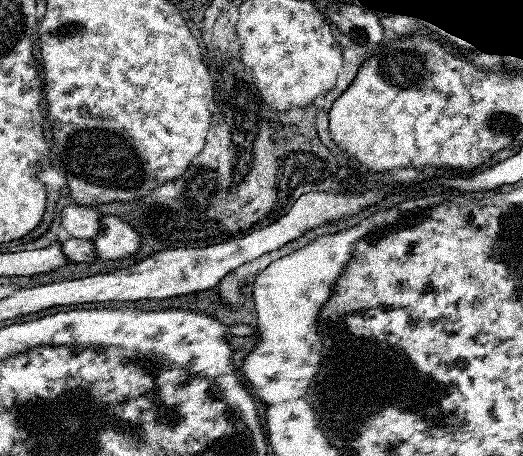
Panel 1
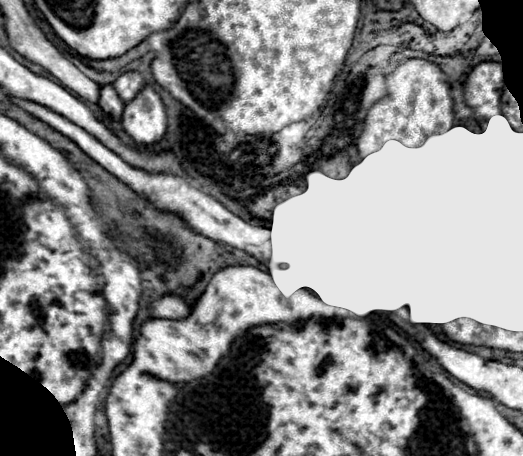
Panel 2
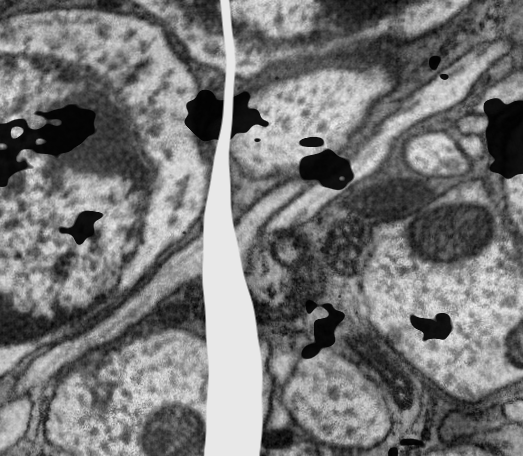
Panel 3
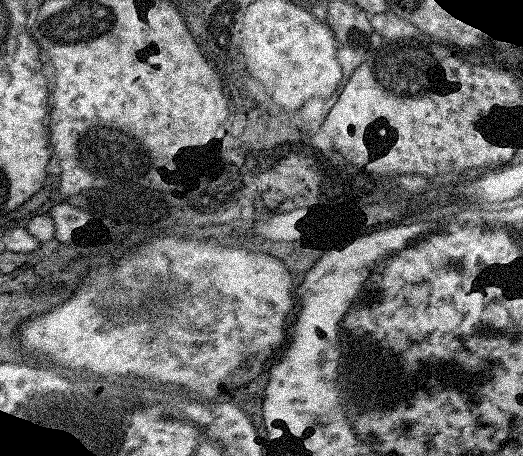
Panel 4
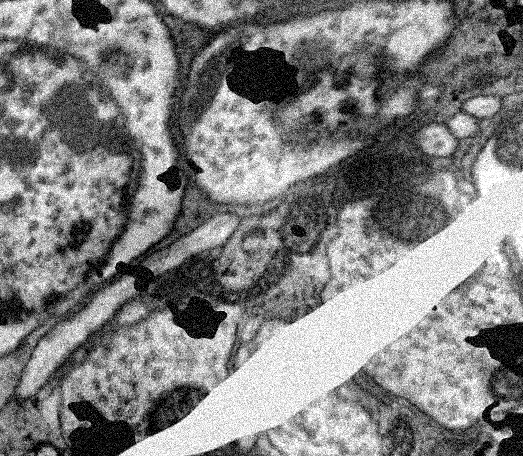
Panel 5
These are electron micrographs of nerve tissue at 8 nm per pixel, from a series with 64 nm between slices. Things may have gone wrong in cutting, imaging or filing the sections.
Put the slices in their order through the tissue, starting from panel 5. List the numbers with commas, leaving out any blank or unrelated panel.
5, 4, 3, 2, 1

